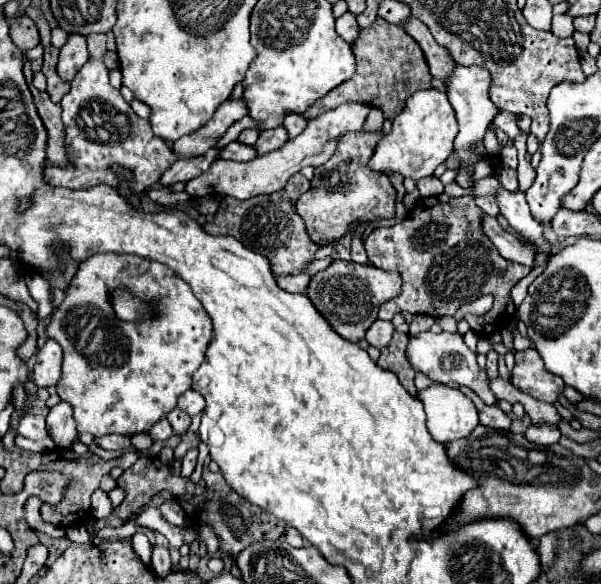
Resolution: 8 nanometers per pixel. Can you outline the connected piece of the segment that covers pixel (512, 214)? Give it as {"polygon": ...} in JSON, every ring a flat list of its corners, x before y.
{"polygon":[[499,186,495,198,497,198,499,212,507,218,509,226,511,226,515,232,519,232,519,234,535,240,537,246,541,248,541,252,547,254,551,246,549,246,549,242,545,242,545,238,543,238,543,232,541,232,543,226,531,218,531,212,529,212,529,208,527,208,525,194,523,194,523,192,507,192,503,186]]}

